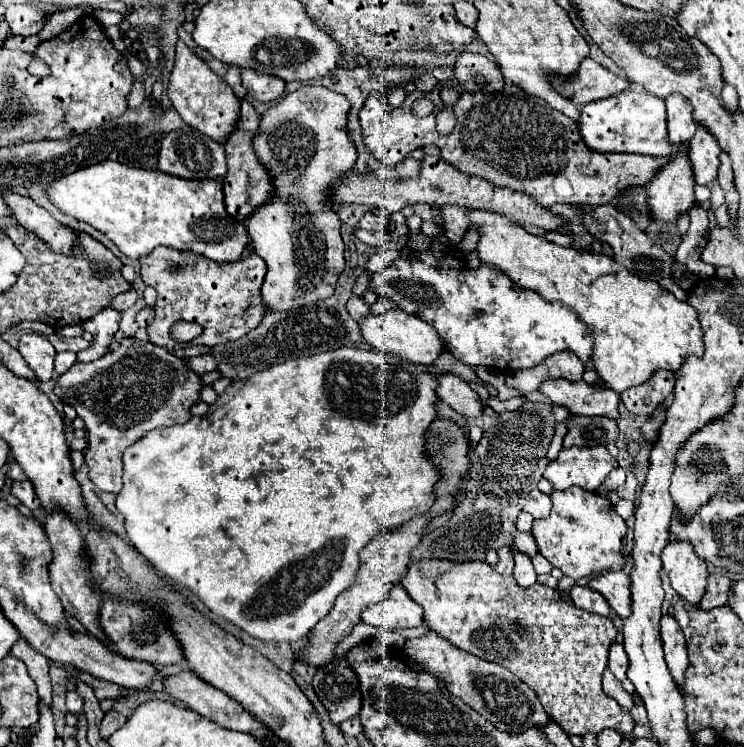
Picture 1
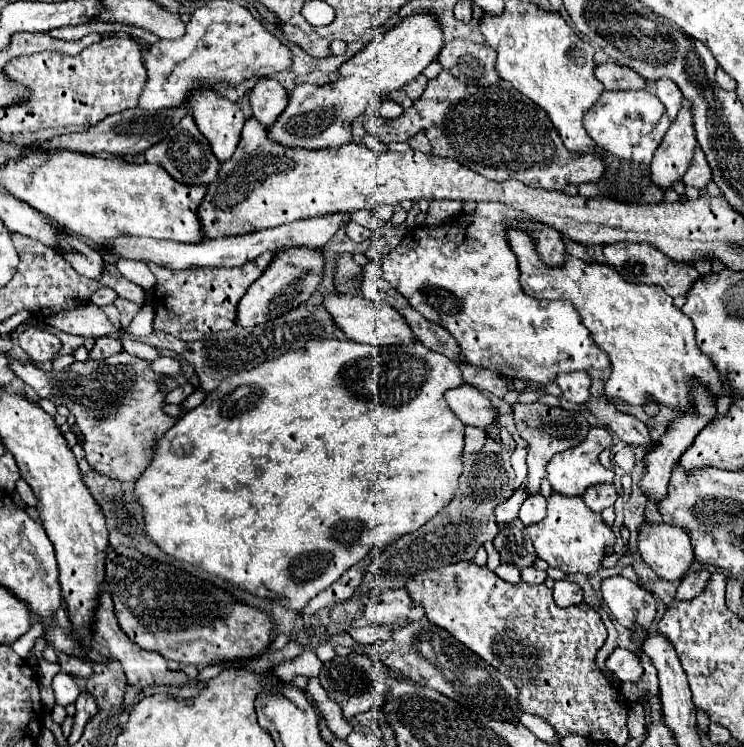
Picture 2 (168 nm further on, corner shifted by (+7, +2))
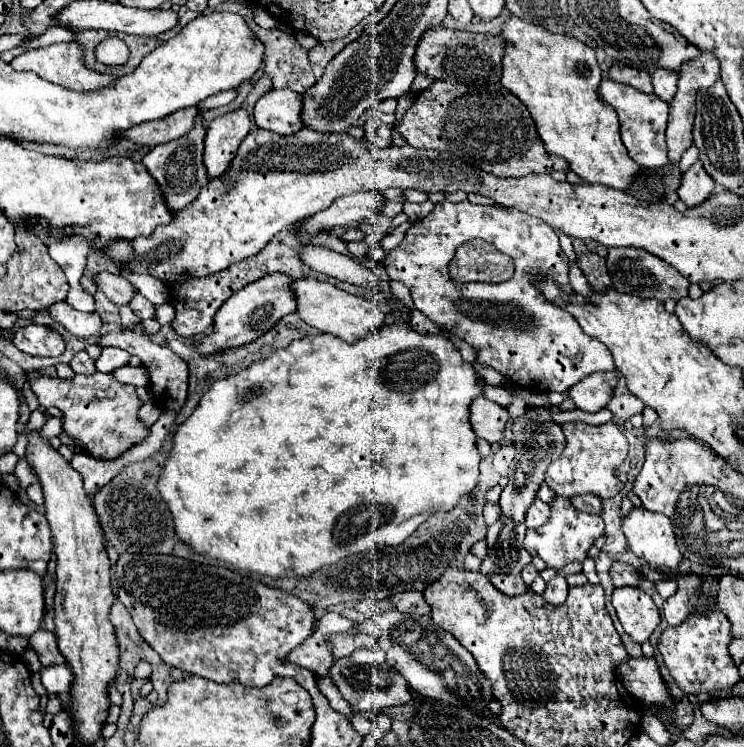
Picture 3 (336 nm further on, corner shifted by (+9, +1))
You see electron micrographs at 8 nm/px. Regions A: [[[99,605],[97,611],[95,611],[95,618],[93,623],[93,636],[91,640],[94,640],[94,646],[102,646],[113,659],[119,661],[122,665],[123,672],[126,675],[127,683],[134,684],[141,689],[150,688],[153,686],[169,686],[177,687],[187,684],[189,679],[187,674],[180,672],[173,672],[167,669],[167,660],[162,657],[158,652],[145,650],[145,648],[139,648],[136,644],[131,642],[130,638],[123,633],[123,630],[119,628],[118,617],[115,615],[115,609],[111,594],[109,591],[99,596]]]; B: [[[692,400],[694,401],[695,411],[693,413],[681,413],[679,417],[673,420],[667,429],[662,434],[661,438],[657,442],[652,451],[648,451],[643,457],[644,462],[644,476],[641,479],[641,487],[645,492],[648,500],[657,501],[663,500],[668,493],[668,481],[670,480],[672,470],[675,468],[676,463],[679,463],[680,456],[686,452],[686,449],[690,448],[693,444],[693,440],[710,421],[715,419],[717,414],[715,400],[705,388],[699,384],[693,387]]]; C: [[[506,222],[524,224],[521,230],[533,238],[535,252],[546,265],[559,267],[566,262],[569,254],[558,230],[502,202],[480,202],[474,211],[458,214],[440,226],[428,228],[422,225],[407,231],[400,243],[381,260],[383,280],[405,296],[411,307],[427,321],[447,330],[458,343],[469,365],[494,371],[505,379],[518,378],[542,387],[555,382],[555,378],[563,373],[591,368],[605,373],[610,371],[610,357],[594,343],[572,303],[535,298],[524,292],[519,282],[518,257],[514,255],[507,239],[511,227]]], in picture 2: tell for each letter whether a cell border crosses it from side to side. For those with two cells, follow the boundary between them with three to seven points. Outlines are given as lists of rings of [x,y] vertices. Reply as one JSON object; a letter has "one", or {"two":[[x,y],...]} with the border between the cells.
{"A":"one","B":"one","C":"one"}

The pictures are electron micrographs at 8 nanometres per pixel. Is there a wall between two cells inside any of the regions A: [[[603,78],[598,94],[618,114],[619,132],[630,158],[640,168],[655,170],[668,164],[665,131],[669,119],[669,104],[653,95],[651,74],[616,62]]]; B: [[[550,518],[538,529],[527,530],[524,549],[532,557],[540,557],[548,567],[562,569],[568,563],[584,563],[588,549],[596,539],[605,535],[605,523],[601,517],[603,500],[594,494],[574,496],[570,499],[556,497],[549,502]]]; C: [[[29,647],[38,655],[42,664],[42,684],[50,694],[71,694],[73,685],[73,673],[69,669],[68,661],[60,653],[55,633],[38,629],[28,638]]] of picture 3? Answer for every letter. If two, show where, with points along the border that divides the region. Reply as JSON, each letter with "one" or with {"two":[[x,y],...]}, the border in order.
{"A":{"two":[[606,78],[629,85],[652,94]]},"B":{"two":[[570,499],[579,510],[600,514]]},"C":{"two":[[68,666],[66,664],[58,664],[47,666],[41,670]]}}

